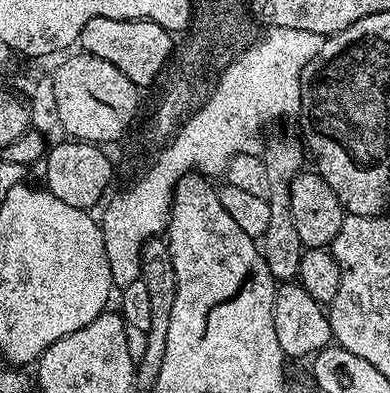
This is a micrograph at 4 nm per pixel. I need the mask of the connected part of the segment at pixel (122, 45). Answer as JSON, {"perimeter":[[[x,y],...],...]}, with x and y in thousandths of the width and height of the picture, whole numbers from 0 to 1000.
{"perimeter":[[[238,43],[215,59],[215,79],[205,79],[197,112],[208,132],[231,135],[238,145],[267,150],[287,160],[344,216],[356,221],[392,219],[421,176],[421,148],[433,127],[426,89],[405,74],[395,53],[331,53],[328,48],[277,48],[274,43]]]}

